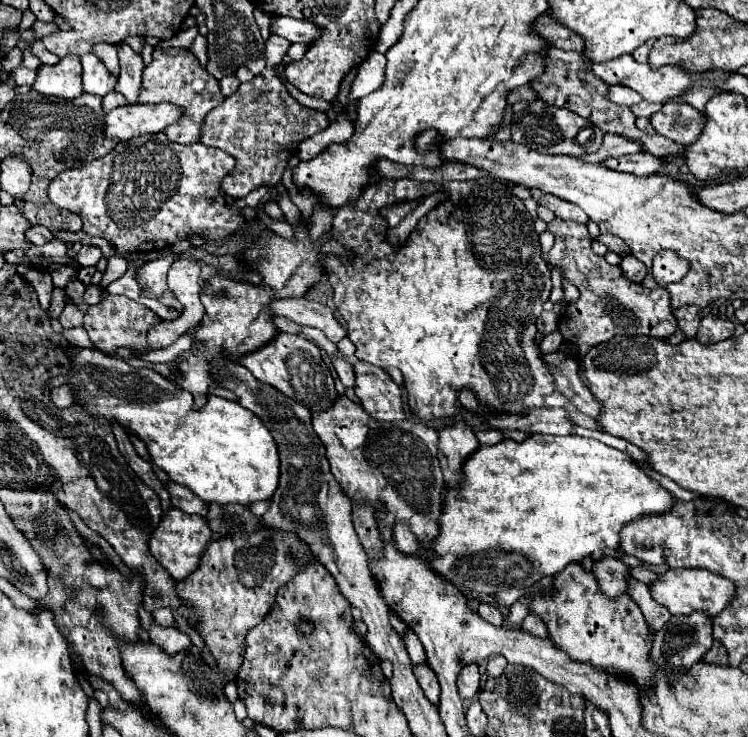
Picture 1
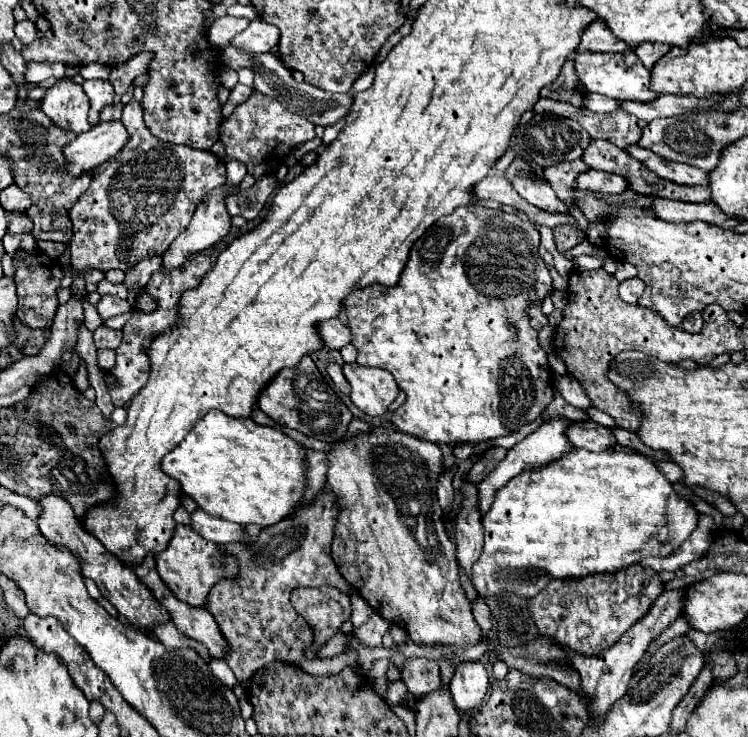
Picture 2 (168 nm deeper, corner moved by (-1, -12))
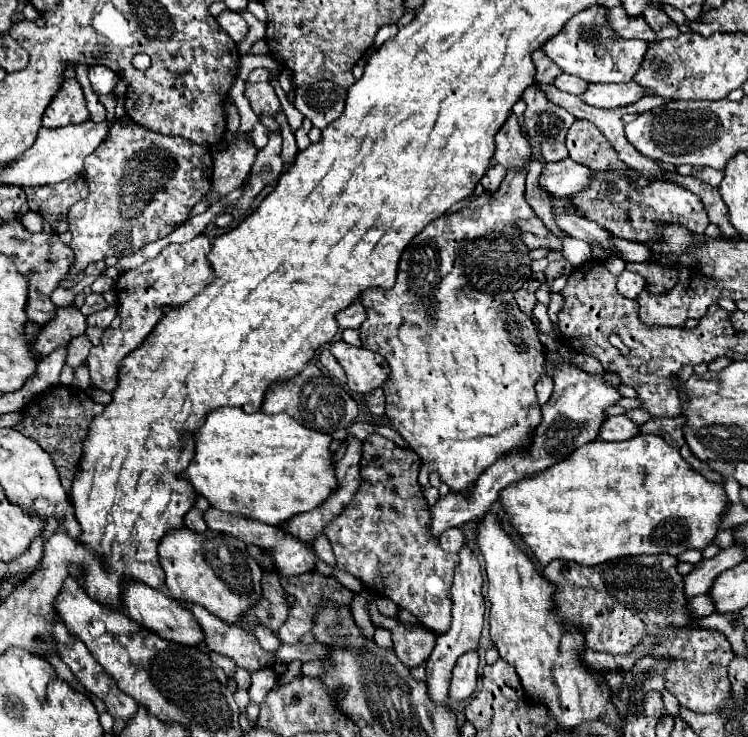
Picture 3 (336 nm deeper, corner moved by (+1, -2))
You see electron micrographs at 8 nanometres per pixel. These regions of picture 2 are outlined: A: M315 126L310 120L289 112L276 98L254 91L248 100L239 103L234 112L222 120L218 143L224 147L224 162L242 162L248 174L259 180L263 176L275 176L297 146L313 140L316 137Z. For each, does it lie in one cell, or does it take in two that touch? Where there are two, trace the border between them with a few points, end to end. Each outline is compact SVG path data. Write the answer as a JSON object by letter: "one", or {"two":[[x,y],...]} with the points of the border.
{"A":"one"}

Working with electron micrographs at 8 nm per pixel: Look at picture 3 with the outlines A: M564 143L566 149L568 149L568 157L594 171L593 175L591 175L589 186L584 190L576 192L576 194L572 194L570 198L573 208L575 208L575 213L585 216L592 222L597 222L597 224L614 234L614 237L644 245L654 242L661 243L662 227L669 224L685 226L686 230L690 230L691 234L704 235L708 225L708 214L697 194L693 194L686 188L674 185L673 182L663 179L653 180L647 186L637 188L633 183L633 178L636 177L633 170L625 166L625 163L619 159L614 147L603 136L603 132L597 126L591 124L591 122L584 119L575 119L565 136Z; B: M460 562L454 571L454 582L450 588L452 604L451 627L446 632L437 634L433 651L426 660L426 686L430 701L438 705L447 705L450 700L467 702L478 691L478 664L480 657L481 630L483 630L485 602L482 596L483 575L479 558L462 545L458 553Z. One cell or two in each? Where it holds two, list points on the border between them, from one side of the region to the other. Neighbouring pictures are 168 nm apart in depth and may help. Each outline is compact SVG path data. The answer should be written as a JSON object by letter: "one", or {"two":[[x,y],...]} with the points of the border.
{"A":{"two":[[594,171],[625,173],[632,178]]},"B":{"two":[[477,651],[466,651],[454,662],[448,680],[447,692],[450,699]]}}

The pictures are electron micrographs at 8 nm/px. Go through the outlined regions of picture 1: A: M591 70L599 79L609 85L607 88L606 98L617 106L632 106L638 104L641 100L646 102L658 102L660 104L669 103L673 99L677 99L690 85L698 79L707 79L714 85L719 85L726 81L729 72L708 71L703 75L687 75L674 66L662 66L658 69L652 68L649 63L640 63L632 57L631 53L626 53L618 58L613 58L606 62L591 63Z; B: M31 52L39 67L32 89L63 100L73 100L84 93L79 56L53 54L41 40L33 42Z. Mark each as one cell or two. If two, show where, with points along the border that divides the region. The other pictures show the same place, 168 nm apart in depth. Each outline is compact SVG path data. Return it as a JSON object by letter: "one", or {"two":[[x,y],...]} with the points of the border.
{"A":{"two":[[609,85],[627,86],[643,99]]},"B":{"two":[[62,56],[54,65],[38,64]]}}

